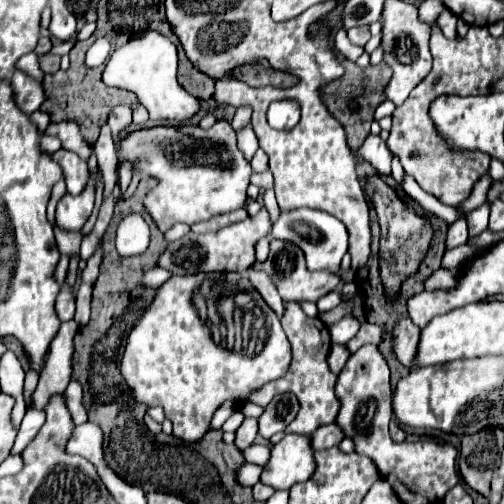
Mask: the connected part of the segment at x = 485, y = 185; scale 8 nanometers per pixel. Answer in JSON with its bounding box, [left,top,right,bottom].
[460,174,492,212]

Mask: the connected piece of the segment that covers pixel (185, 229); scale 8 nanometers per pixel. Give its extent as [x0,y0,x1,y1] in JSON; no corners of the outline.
[164,224,191,242]

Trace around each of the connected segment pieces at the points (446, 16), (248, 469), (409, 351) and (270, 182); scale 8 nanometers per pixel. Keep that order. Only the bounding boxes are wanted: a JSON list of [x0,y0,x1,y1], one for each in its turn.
[[436,9,458,39],[238,464,262,486],[392,316,420,370],[252,170,274,190]]

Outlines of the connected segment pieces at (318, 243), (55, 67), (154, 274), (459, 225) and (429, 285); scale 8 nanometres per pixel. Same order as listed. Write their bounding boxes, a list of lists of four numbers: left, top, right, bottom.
[[272,208,348,276],[40,56,60,74],[144,268,172,288],[446,220,468,250],[424,268,458,290]]

